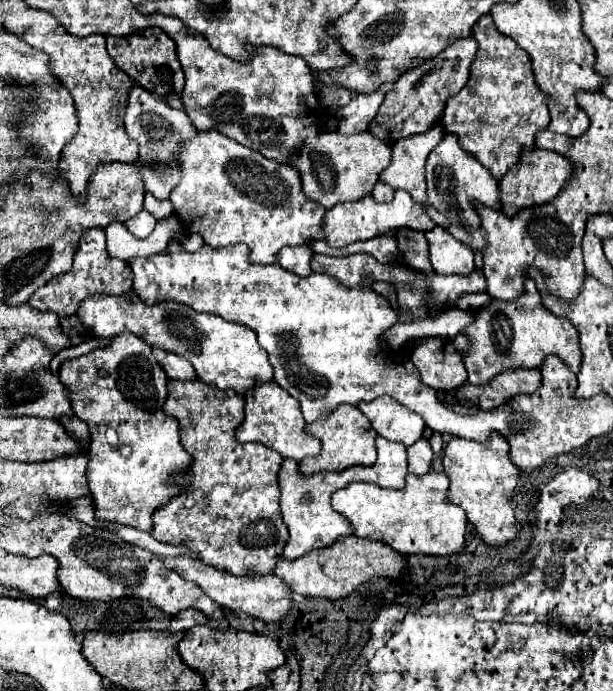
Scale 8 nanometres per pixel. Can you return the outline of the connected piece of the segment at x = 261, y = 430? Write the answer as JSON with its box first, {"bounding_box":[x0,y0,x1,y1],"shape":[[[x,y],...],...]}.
{"bounding_box":[236,382,322,462],"shape":[[[264,382],[256,384],[252,392],[246,394],[246,418],[236,428],[236,438],[240,442],[260,442],[268,448],[274,448],[282,454],[282,458],[290,458],[300,462],[306,456],[316,456],[322,450],[322,444],[312,434],[304,432],[306,422],[300,412],[300,402],[292,398],[284,388],[280,388],[276,382]]]}

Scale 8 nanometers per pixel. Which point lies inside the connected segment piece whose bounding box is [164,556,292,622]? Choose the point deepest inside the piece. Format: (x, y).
(268, 598)

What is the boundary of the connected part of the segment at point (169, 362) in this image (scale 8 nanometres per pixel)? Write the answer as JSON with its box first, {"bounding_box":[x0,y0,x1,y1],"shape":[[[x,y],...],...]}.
{"bounding_box":[162,352,196,380],"shape":[[[166,352],[166,358],[162,360],[162,368],[168,374],[168,378],[196,380],[196,372],[194,372],[192,364],[174,352]]]}

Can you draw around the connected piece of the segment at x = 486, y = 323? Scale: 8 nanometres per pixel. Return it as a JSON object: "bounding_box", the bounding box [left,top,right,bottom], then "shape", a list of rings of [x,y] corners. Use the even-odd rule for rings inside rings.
{"bounding_box":[464,278,582,386],"shape":[[[532,278],[526,280],[526,292],[520,298],[512,302],[492,300],[490,306],[476,310],[476,322],[464,328],[464,332],[472,340],[472,352],[464,356],[464,366],[468,370],[468,382],[474,386],[488,384],[504,370],[540,368],[544,358],[550,354],[562,358],[574,374],[580,372],[582,352],[576,328],[572,328],[568,320],[554,316],[542,304],[542,296]]]}

